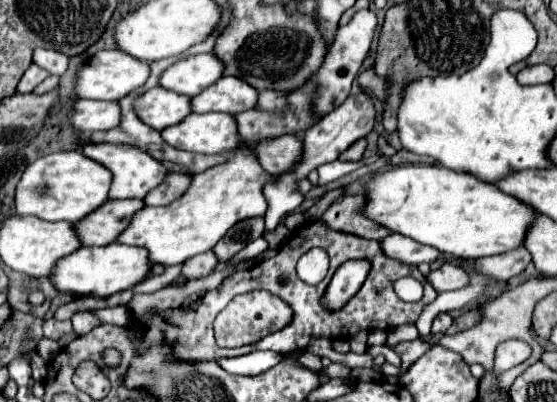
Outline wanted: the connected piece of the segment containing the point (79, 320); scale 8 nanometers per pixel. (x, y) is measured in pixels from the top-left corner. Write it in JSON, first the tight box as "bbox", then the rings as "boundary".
{"bbox":[71,312,103,336],"boundary":[[[79,312],[79,314],[75,314],[75,316],[71,318],[71,322],[73,322],[73,330],[75,330],[79,336],[89,334],[93,328],[97,328],[97,326],[103,324],[103,322],[101,322],[95,314],[91,314],[91,312]]]}

